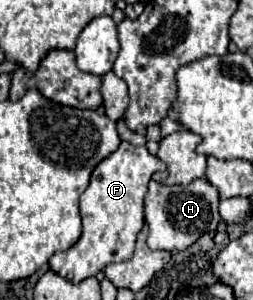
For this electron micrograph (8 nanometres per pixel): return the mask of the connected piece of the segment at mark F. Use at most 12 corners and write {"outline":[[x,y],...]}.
{"outline":[[126,141],[80,195],[82,235],[50,257],[80,283],[128,261],[152,173],[166,165]]}

